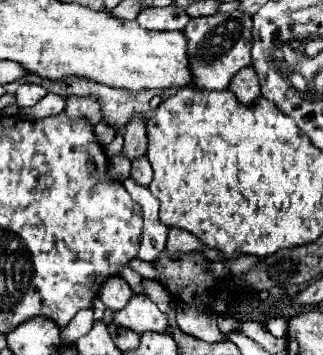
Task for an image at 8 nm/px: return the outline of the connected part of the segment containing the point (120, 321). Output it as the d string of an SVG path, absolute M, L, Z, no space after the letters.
M134 294L130 302L112 314L112 322L116 326L130 328L138 334L144 332L166 332L168 330L168 316L158 310L146 296Z

